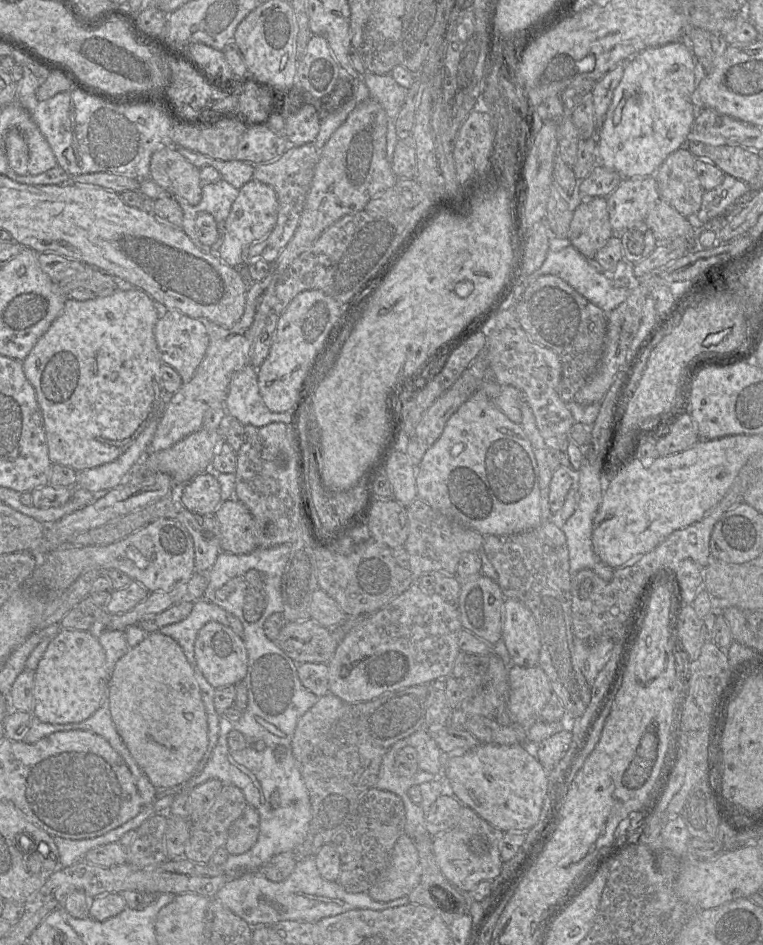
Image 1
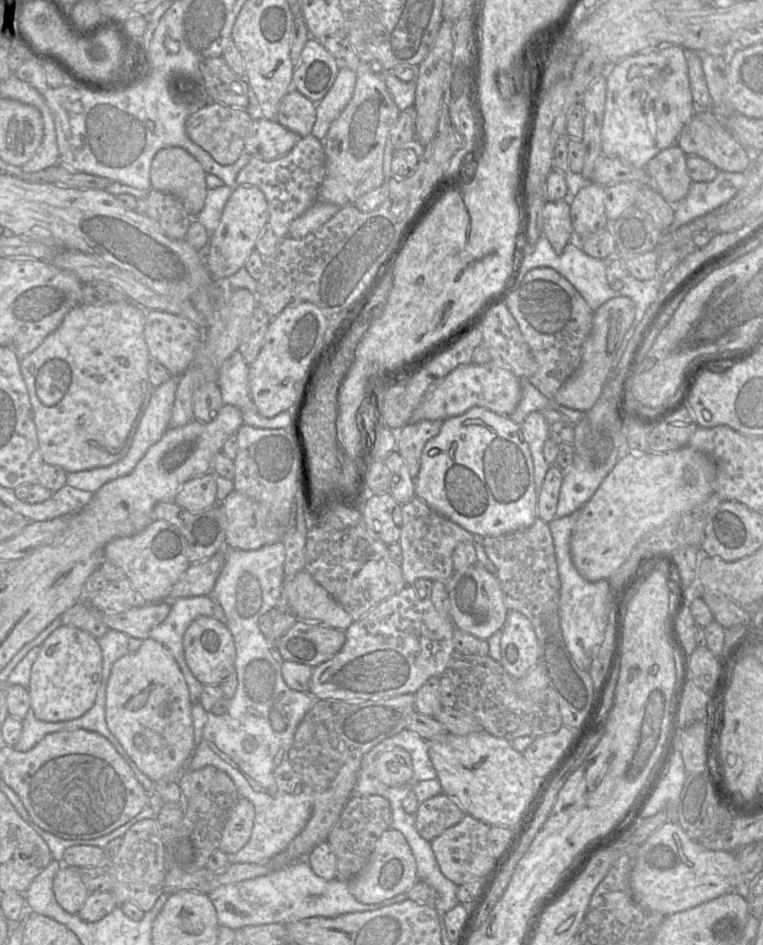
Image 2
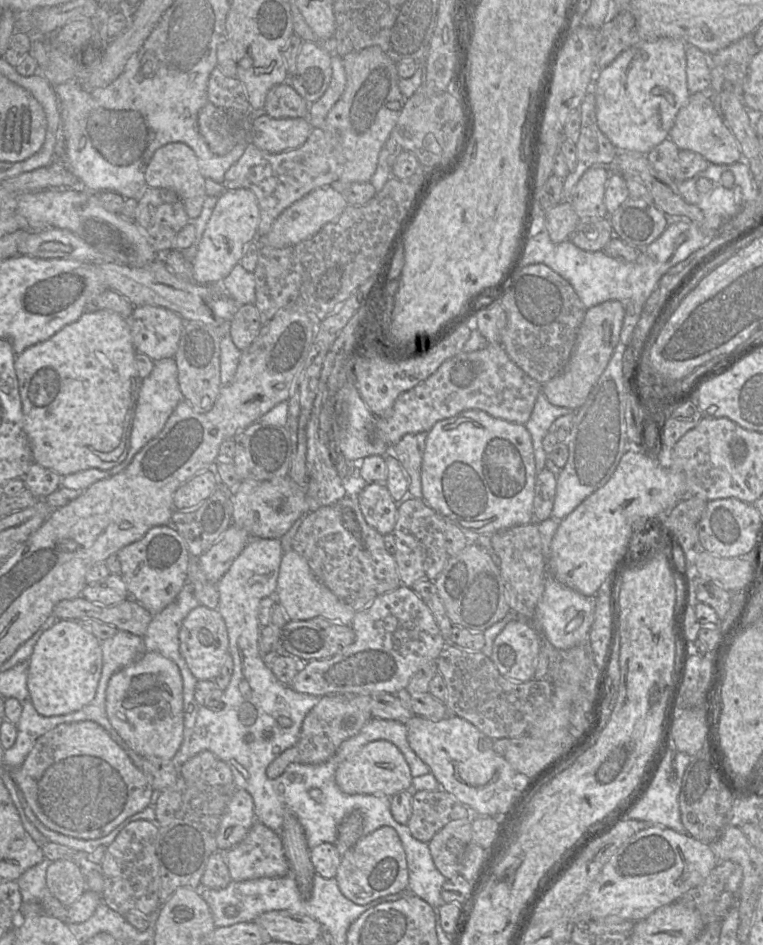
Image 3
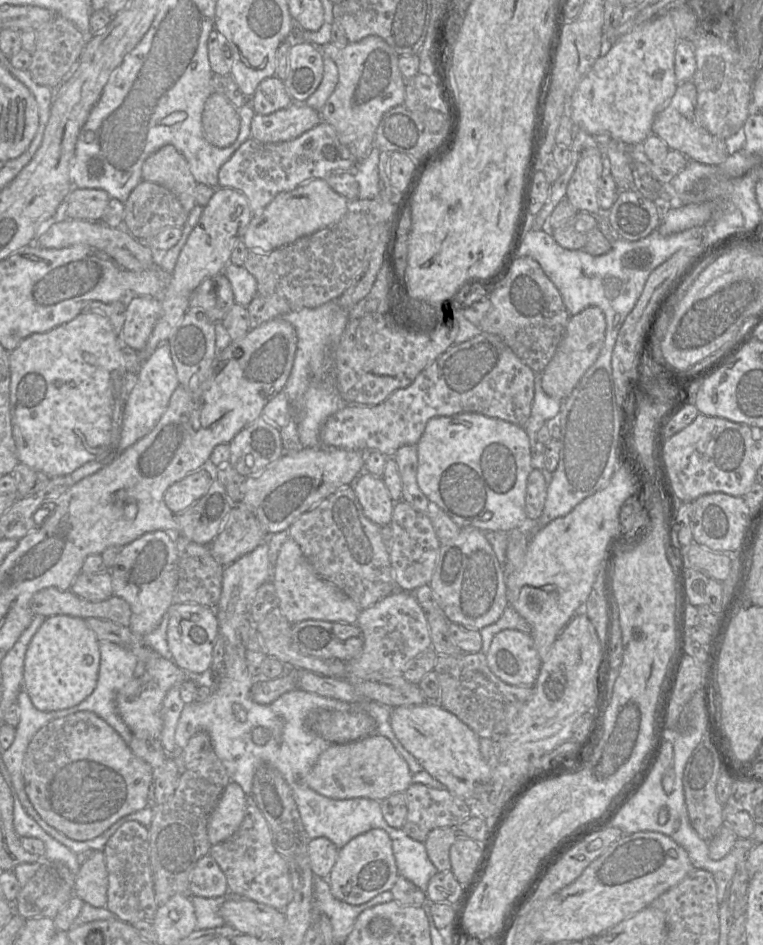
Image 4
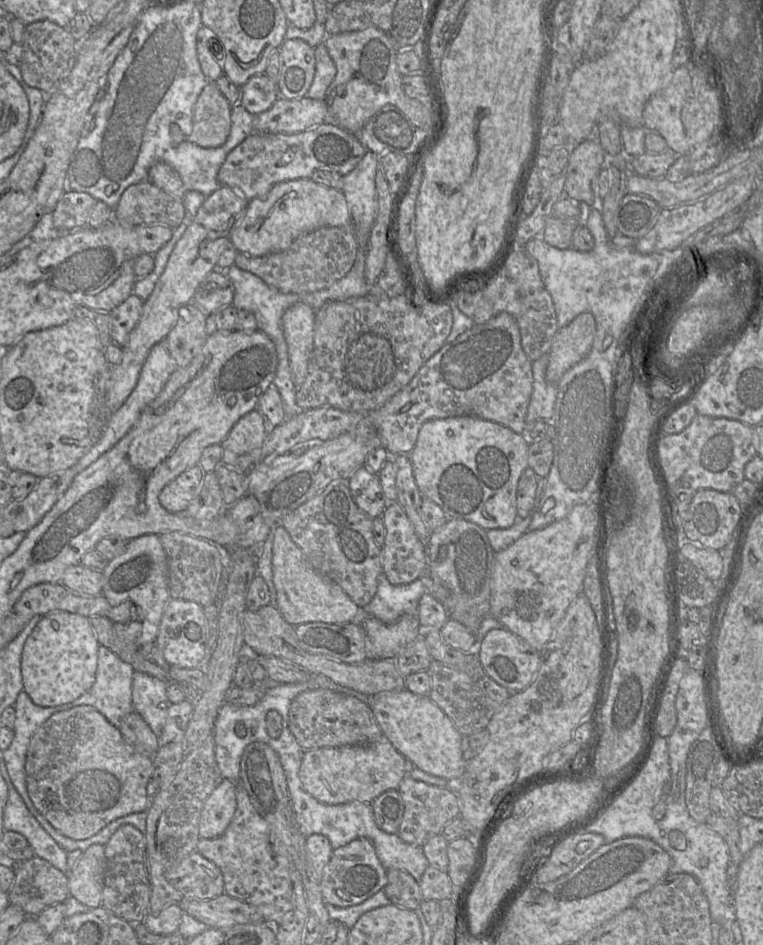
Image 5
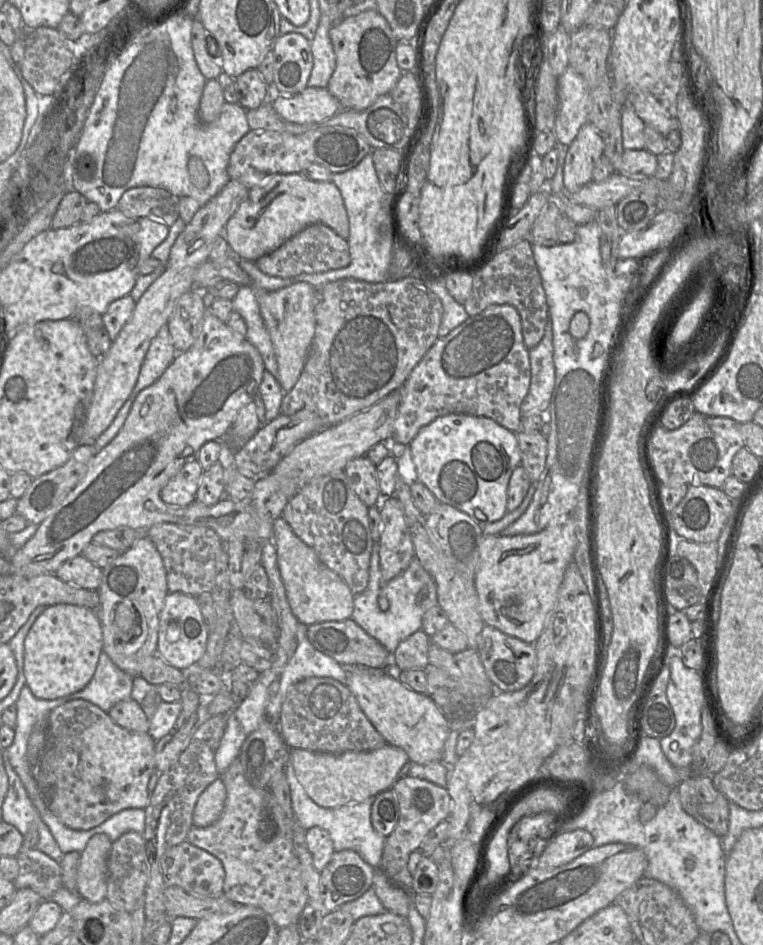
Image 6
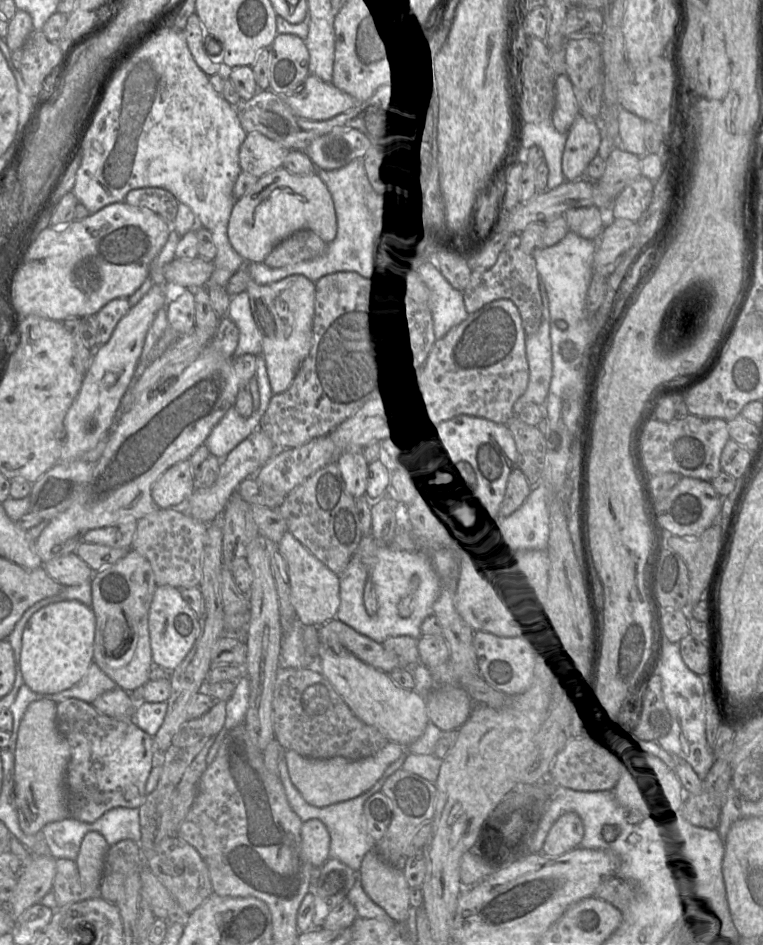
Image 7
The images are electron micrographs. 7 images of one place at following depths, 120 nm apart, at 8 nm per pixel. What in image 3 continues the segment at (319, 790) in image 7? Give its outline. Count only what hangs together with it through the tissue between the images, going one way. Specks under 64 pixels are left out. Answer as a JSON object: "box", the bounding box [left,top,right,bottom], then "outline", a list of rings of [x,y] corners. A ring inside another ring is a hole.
{"box":[335,740,412,797],"outline":[[[385,740],[370,742],[358,753],[343,761],[336,769],[335,782],[339,789],[348,795],[365,794],[392,797],[401,791],[412,790],[412,776],[403,754],[394,744]]]}

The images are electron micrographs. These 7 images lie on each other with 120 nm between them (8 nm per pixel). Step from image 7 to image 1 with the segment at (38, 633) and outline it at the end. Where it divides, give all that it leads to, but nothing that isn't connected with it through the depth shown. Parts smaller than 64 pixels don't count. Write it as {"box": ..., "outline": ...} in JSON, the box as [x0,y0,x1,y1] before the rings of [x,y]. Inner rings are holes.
{"box":[33,629,108,724],"outline":[[[61,629],[35,670],[33,716],[49,724],[83,722],[101,706],[108,685],[106,655],[98,637],[86,631]]]}

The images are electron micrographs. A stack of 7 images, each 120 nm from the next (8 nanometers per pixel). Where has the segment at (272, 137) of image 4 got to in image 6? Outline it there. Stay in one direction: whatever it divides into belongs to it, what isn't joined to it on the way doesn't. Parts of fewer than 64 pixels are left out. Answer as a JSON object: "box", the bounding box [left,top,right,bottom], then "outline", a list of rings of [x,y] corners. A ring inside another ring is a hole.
{"box":[271,86,344,125],"outline":[[[308,86],[300,93],[279,94],[271,104],[284,120],[300,125],[319,125],[344,109],[327,88]]]}

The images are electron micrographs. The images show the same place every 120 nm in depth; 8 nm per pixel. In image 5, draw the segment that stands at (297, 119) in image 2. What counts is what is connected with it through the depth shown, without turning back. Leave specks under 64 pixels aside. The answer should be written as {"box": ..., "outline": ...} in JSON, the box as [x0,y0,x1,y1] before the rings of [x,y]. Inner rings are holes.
{"box":[239,73,278,115],"outline":[[[264,73],[251,76],[239,90],[239,104],[252,115],[268,110],[278,97],[276,83]]]}

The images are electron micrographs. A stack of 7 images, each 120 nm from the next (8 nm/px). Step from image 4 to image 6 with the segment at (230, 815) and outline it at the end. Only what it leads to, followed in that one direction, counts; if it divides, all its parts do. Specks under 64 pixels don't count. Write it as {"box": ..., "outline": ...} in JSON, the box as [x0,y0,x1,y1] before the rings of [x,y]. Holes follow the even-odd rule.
{"box":[192,777,226,828],"outline":[[[220,777],[199,796],[192,815],[193,826],[205,828],[221,816],[226,801],[226,788]]]}

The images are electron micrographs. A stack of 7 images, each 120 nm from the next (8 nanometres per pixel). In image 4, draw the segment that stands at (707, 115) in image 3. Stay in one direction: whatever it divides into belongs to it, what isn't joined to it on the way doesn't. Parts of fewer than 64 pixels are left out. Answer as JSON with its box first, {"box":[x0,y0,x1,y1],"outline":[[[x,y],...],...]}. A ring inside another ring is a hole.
{"box":[652,80,728,166],"outline":[[[691,80],[679,82],[670,102],[655,116],[652,133],[660,137],[670,150],[681,152],[689,160],[719,166],[728,156],[726,142],[709,133],[698,123],[695,116],[696,104],[697,90],[694,83]]]}

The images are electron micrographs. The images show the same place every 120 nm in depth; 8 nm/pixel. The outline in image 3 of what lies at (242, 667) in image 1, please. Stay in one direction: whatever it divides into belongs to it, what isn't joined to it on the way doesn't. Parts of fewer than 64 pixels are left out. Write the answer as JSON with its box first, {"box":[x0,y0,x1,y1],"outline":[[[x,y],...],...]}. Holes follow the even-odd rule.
{"box":[179,605,229,680],"outline":[[[199,605],[183,620],[179,630],[179,650],[192,675],[199,680],[214,680],[229,653],[225,622],[217,609]]]}

